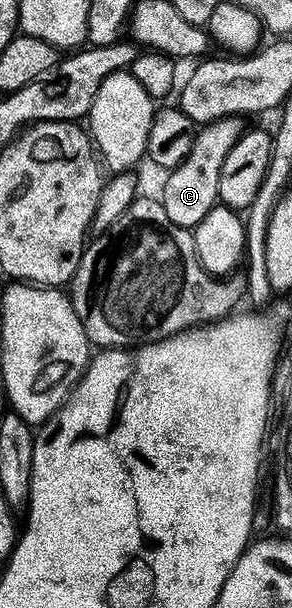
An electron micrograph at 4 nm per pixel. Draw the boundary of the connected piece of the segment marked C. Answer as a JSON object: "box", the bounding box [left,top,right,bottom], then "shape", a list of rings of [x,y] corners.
{"box":[162,116,246,230],"shape":[[[232,116],[203,125],[195,133],[193,148],[184,163],[167,173],[168,181],[164,184],[162,203],[174,226],[195,230],[202,218],[206,218],[206,214],[210,214],[210,210],[214,210],[220,204],[222,166],[226,166],[230,150],[234,150],[234,146],[238,146],[238,142],[243,138],[246,131],[244,124],[243,119]]]}

